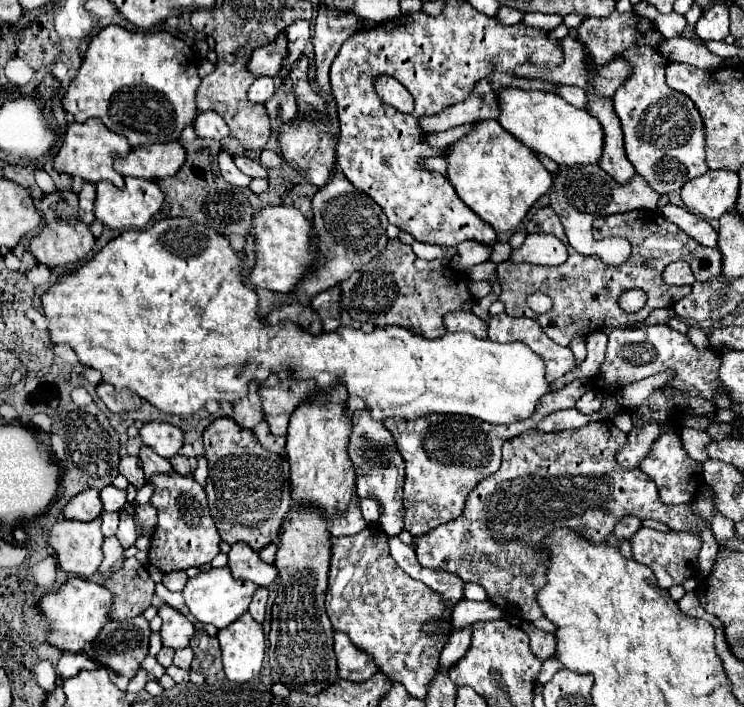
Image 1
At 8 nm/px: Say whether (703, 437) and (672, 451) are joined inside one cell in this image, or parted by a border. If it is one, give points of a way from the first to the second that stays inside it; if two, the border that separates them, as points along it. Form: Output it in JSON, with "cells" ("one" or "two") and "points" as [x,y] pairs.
{"cells":"two","points":[[680,427],[681,443],[683,449],[686,451],[686,454],[689,455],[691,459],[694,459],[695,461],[698,461],[702,464]]}

